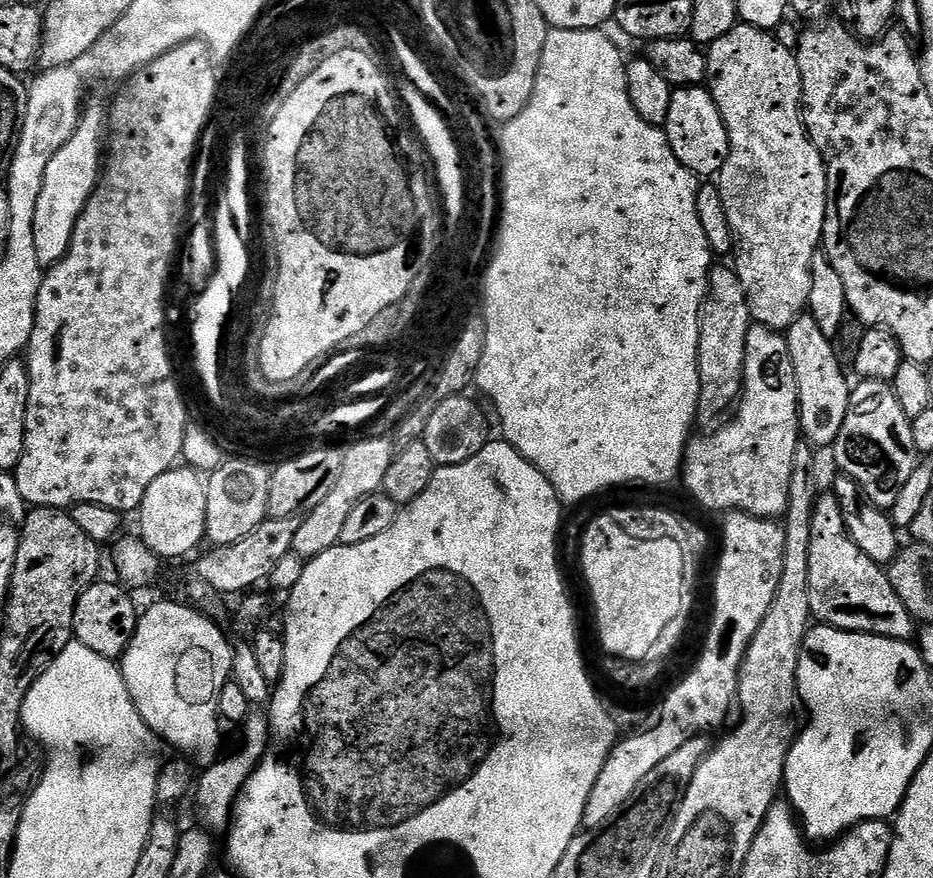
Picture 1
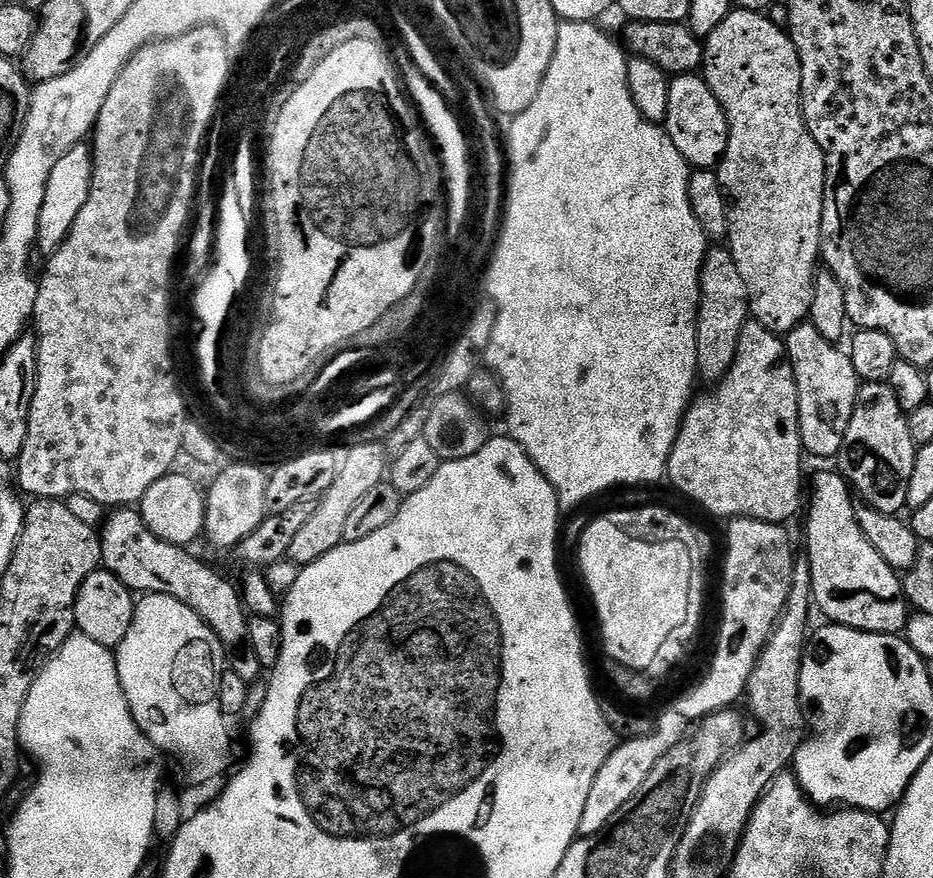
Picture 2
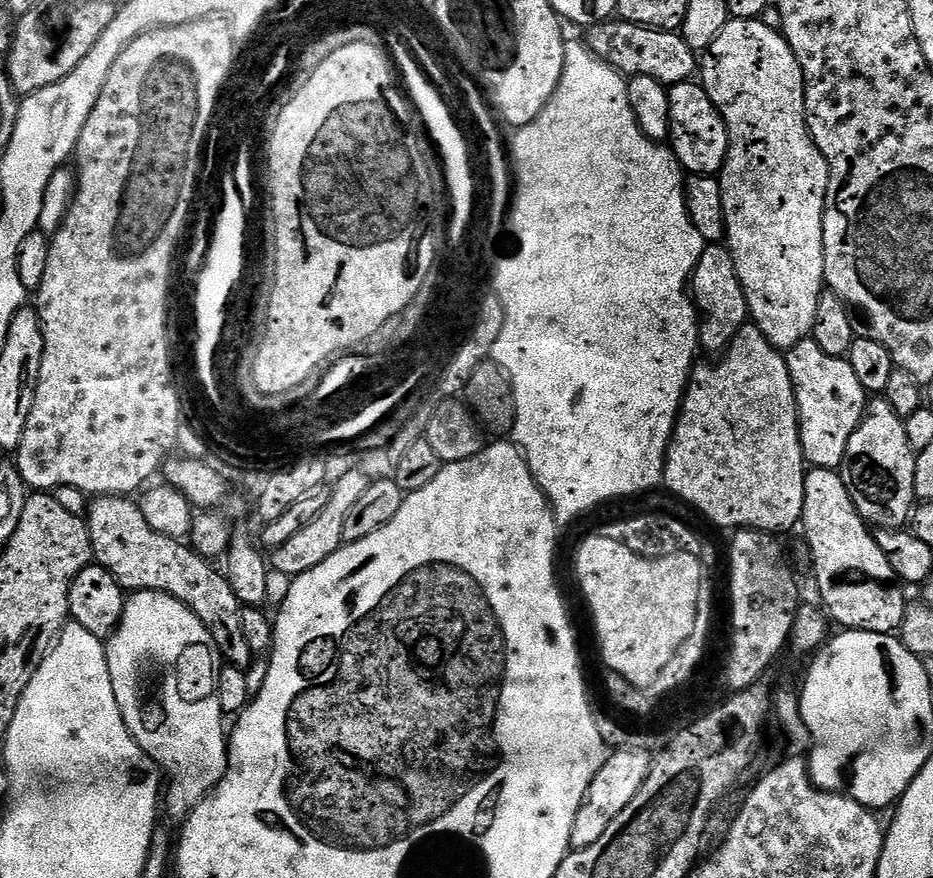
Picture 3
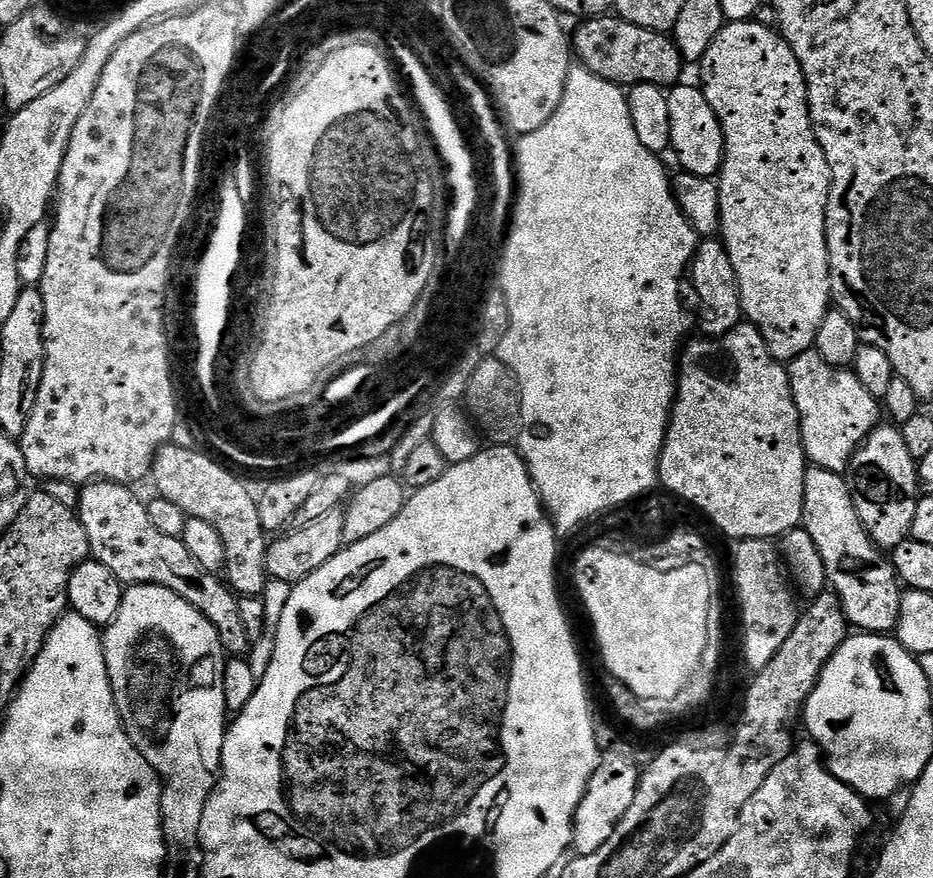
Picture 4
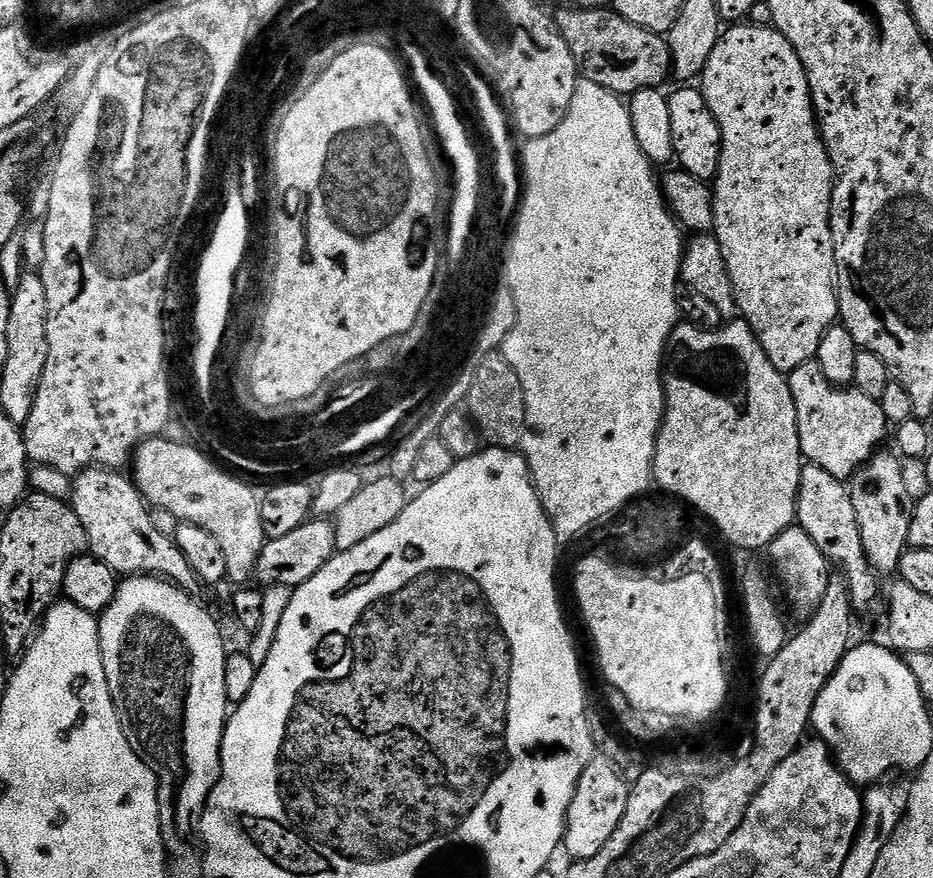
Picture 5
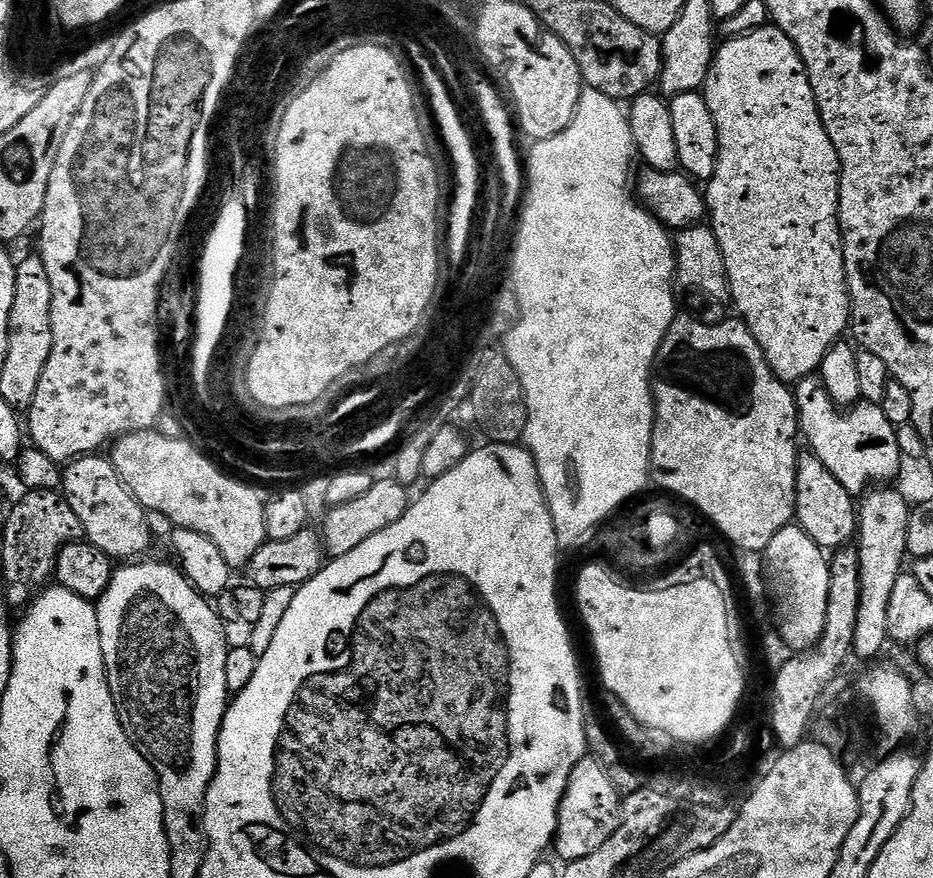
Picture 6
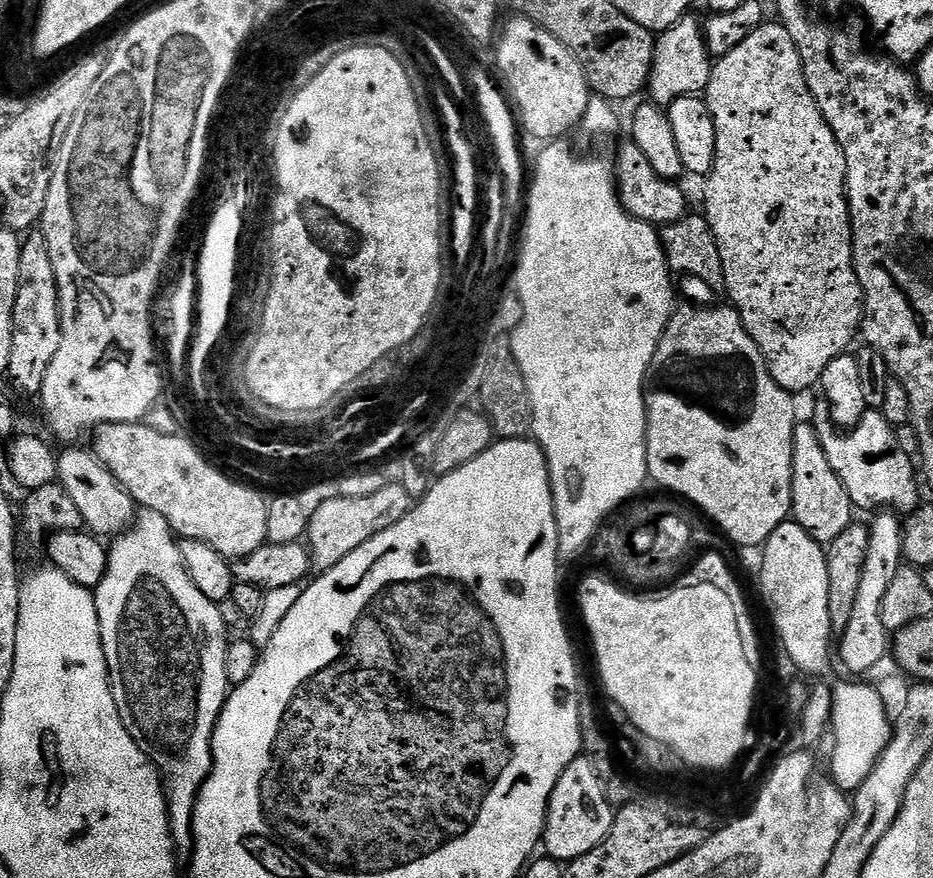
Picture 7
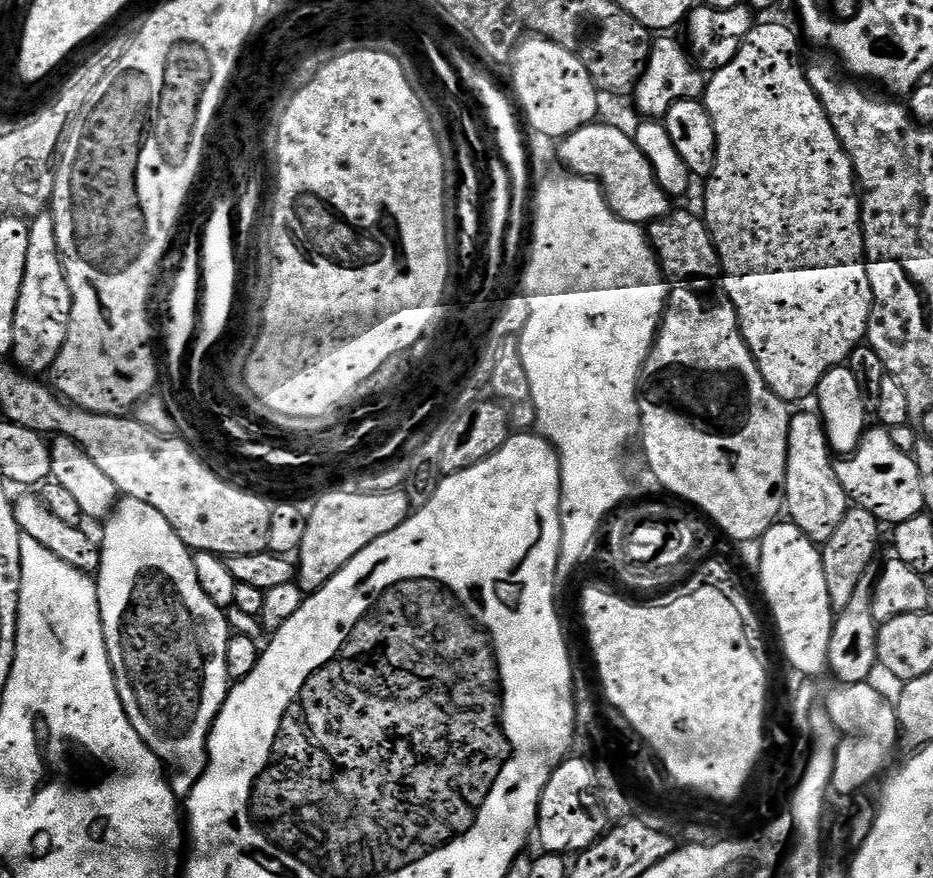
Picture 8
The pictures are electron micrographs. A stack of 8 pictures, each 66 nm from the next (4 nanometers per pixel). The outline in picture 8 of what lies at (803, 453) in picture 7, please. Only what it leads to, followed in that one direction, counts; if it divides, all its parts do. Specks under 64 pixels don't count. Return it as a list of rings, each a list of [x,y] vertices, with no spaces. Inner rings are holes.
[[[819,411],[812,412],[792,412],[790,418],[790,430],[788,431],[788,453],[786,454],[786,486],[784,487],[784,506],[787,519],[797,524],[811,540],[823,542],[838,530],[838,522],[848,513],[850,501],[846,490],[842,490],[842,482],[838,482],[836,465],[834,463],[834,453],[828,439],[824,423]]]

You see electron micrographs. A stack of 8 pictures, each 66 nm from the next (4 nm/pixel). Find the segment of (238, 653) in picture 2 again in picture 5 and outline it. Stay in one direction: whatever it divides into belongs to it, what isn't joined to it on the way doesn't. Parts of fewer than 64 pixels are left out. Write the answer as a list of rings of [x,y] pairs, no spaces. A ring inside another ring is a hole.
[[[87,468],[75,477],[70,503],[86,530],[88,552],[96,556],[110,570],[121,577],[159,576],[192,590],[198,584],[190,562],[186,562],[175,539],[155,527],[151,521],[149,505],[140,494],[140,489],[125,473],[110,468]]]

